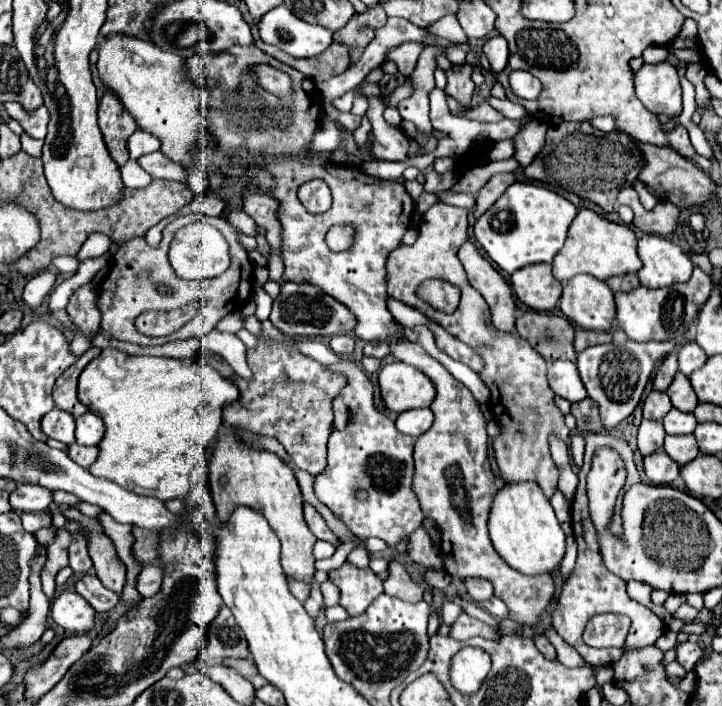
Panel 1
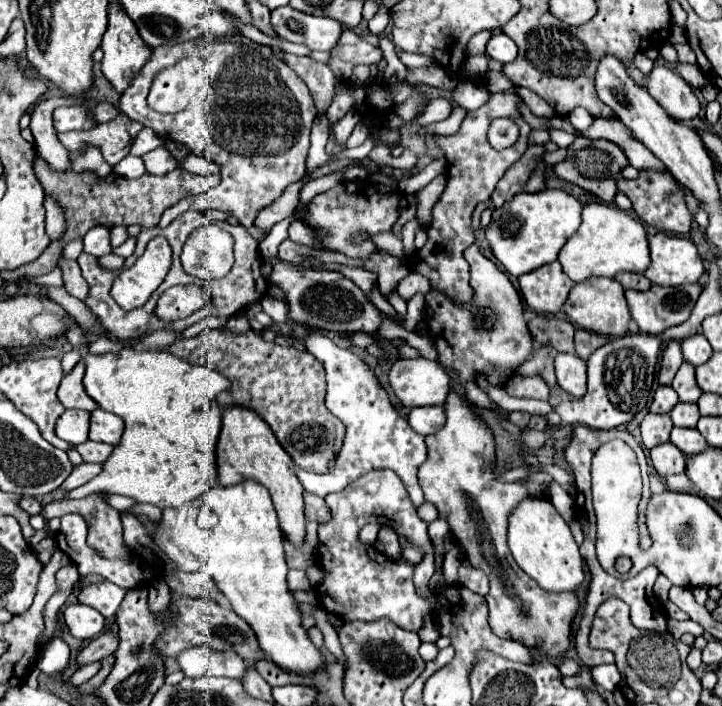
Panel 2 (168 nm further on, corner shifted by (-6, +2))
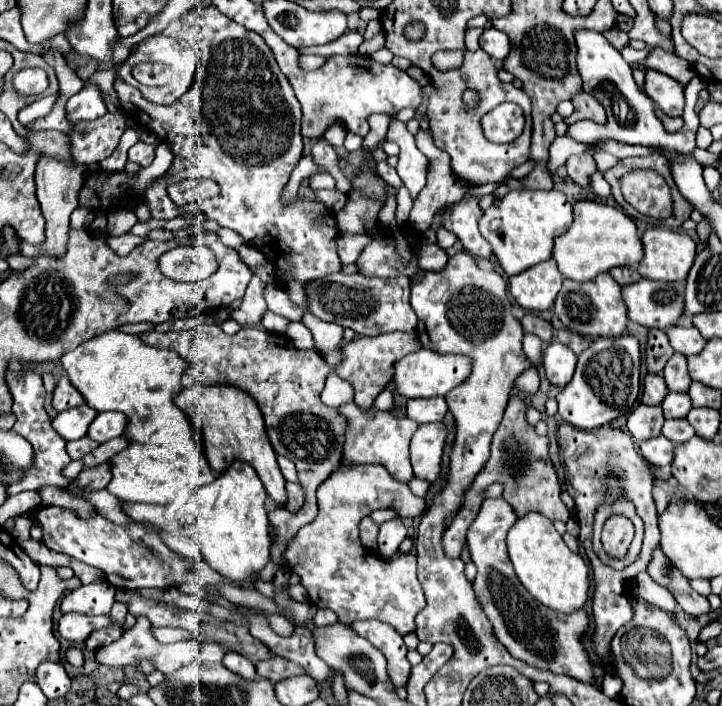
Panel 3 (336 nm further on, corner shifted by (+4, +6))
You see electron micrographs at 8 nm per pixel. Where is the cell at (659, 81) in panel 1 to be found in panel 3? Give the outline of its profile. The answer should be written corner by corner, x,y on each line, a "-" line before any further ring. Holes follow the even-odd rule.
647,69
643,89
663,113
667,113
671,117
683,115
683,105
685,105
683,87
669,75
659,73
655,69

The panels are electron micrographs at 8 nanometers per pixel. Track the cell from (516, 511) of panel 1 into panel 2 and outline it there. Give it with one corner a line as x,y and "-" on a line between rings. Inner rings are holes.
527,497
509,517
509,549
517,565
533,579
543,591
563,593
577,591
585,581
583,557
569,531
569,525
555,511
555,507
543,499

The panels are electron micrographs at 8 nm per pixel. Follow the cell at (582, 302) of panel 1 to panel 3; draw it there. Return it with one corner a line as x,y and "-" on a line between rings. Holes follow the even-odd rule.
599,273
587,283
565,279
555,301
555,315
567,329
581,333
583,337
617,337
623,335
627,327
627,307
621,299
621,287
609,273

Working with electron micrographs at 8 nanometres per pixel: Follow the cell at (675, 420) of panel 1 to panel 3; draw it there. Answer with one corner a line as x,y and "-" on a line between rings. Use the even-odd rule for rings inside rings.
667,393
661,403
665,419
683,419
691,411
691,399
687,393

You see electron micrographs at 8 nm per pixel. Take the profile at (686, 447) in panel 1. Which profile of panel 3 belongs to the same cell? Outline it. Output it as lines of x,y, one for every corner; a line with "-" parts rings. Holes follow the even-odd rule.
667,419
663,425
663,435
675,445
679,445
679,443
689,441
695,435
695,431
687,419

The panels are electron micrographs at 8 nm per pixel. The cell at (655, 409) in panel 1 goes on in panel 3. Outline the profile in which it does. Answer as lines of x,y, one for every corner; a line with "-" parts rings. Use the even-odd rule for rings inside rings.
647,375
645,377
645,383
643,383
643,395
641,395
641,401
645,405
661,405
663,399
667,395
667,385
663,381
661,375

